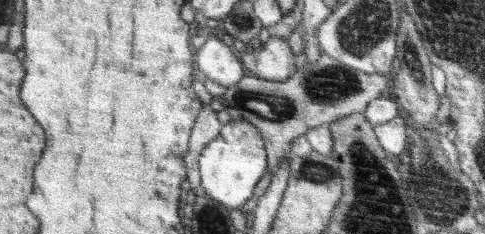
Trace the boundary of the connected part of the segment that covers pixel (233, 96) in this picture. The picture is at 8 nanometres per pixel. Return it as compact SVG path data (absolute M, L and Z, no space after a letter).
M322 57L280 82L244 76L238 84L227 87L221 101L229 110L236 109L240 118L250 121L262 134L268 150L268 168L274 175L279 162L290 155L295 138L316 126L328 125L354 112L364 112L370 101L380 98L386 86L386 75L368 74L338 61L328 62Z

